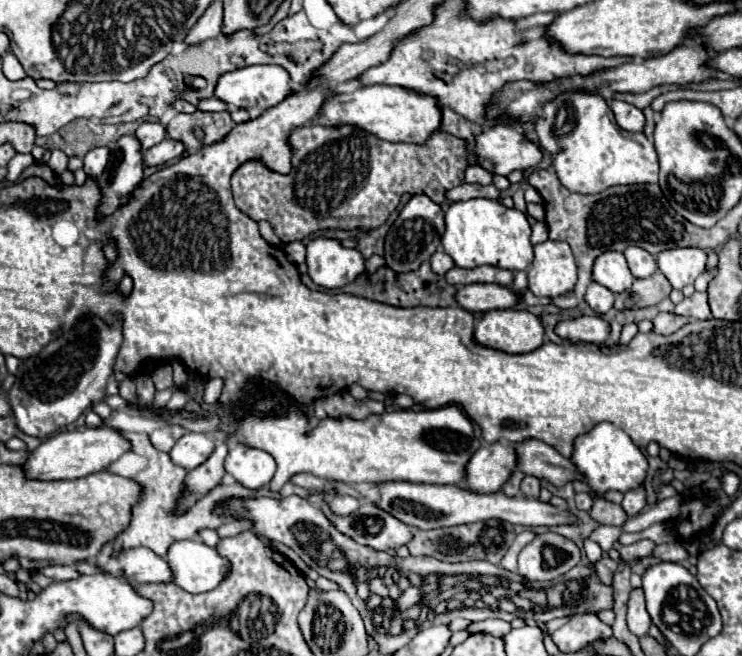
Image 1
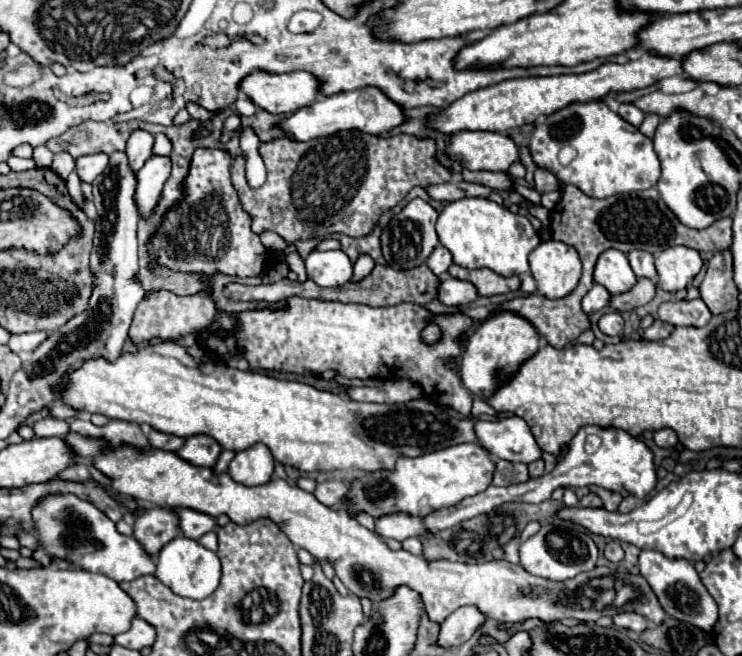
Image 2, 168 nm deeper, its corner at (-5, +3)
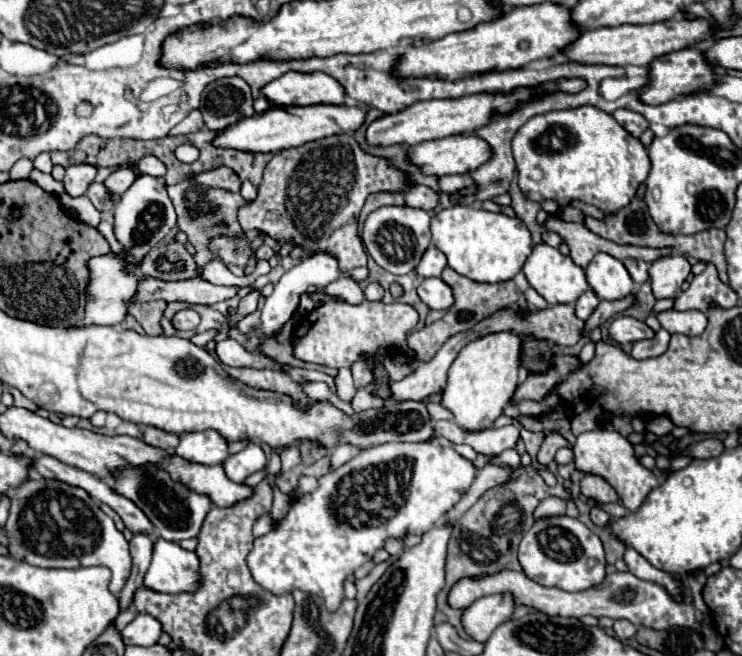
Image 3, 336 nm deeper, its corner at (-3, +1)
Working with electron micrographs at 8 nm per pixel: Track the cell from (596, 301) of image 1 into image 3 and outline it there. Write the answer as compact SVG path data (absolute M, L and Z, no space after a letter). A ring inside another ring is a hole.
M593 290L583 292L583 294L577 298L577 304L575 304L577 316L579 316L581 320L587 320L587 318L593 314L593 310L595 310L597 304L599 304L599 298L597 298L597 294L595 294Z

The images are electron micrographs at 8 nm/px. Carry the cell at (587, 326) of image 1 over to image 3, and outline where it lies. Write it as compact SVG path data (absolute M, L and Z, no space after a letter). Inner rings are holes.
M619 316L611 322L609 336L617 344L625 344L625 342L637 342L643 338L653 338L653 330L641 320L635 320L631 316Z

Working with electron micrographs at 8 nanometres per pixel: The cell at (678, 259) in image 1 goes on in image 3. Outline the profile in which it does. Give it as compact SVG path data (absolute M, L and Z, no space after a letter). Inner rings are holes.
M671 254L657 258L649 266L651 288L655 298L675 298L689 274L691 274L691 264L687 262L685 256Z

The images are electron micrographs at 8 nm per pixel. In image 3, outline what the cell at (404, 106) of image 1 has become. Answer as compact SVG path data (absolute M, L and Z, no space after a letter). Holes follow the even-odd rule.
M313 104L313 106L289 106L279 108L273 106L261 114L253 114L243 122L229 126L221 136L215 138L217 146L235 148L235 150L251 150L251 152L279 152L285 148L297 148L305 142L327 138L341 132L355 132L365 124L367 110L361 106L333 106L333 104Z

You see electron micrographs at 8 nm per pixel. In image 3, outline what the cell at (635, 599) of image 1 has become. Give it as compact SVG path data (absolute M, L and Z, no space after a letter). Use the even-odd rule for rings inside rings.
M615 620L615 626L613 626L615 634L619 640L627 640L627 638L633 638L635 632L637 632L637 626L627 622L627 620Z

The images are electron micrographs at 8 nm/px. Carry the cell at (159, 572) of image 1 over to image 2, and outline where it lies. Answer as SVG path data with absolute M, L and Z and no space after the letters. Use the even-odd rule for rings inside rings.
M49 494L33 506L33 524L41 546L33 550L33 560L49 566L51 558L61 558L87 572L101 572L115 582L135 580L155 572L155 558L149 556L133 536L117 532L115 524L91 502L73 494Z

